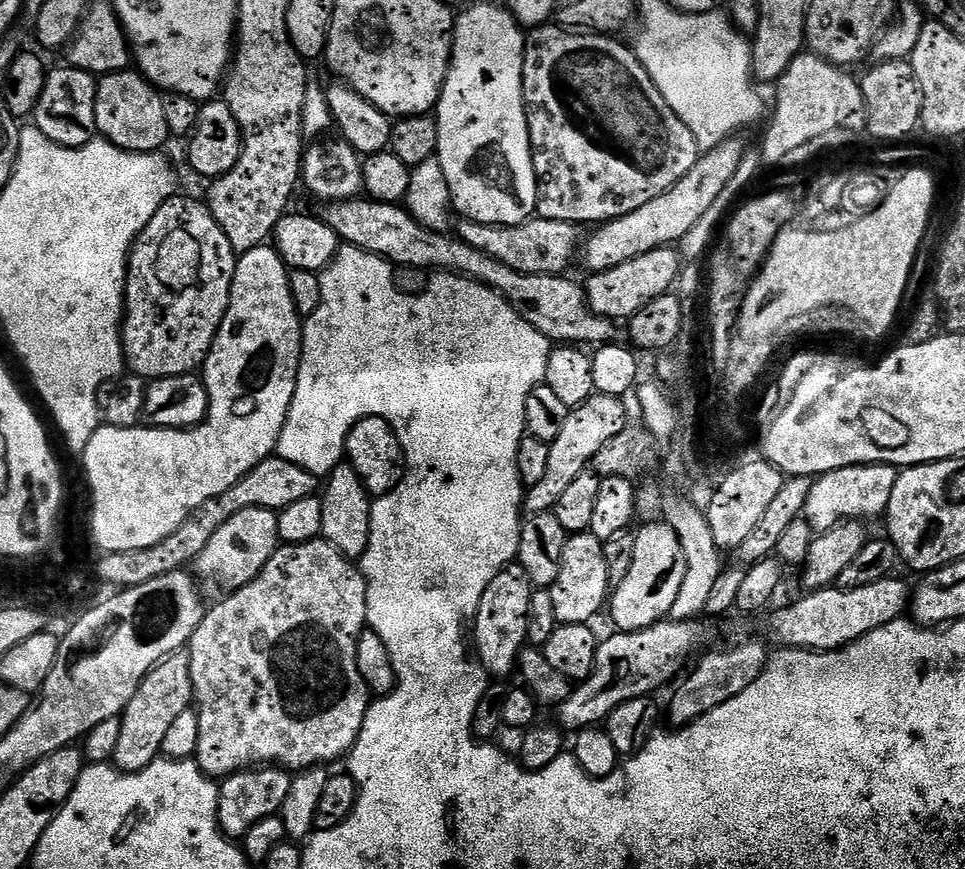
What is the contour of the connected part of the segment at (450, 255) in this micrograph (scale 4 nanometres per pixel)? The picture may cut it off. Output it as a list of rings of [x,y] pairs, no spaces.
[[[357,198],[323,210],[324,223],[332,227],[334,234],[345,245],[379,256],[393,266],[451,272],[454,276],[477,280],[503,296],[549,342],[560,346],[603,346],[617,339],[617,325],[604,316],[594,314],[585,289],[567,280],[567,275],[522,274],[518,270],[510,270],[510,266],[502,266],[502,262],[482,254],[482,250],[474,250],[474,246],[465,244],[455,235],[423,228],[407,207],[400,204],[383,204],[377,200]]]

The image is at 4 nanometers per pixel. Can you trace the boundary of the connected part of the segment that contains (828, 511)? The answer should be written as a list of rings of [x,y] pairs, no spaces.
[[[852,464],[848,468],[825,472],[812,481],[812,489],[802,513],[803,519],[807,520],[813,533],[819,534],[843,520],[871,522],[875,516],[883,517],[888,511],[890,494],[894,494],[897,475],[897,469],[891,464]]]

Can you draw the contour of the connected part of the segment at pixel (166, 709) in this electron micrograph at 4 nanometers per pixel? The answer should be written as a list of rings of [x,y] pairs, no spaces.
[[[187,651],[175,652],[160,661],[138,686],[134,698],[120,716],[122,735],[118,746],[114,746],[111,763],[121,772],[140,772],[148,768],[162,753],[162,741],[170,731],[170,725],[178,719],[178,714],[189,711],[193,703],[192,679]]]

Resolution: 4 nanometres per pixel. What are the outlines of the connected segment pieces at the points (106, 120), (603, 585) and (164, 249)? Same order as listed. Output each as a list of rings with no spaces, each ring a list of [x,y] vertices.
[[[125,70],[101,75],[94,102],[96,131],[103,139],[109,140],[115,148],[124,152],[159,153],[163,149],[160,147],[170,140],[164,101],[165,97],[156,85],[145,80],[139,71]]]
[[[591,531],[578,532],[565,539],[558,578],[553,582],[550,591],[554,598],[554,614],[561,624],[588,624],[603,608],[605,611],[610,589],[604,546]]]
[[[173,198],[167,200],[158,210],[158,214],[154,214],[154,218],[150,218],[146,230],[136,239],[128,257],[128,285],[124,288],[124,322],[122,325],[124,358],[127,367],[131,369],[135,375],[144,377],[145,381],[148,382],[160,380],[163,376],[186,376],[195,373],[197,369],[203,365],[204,360],[208,356],[208,351],[212,348],[214,338],[218,334],[222,318],[228,309],[232,279],[236,273],[237,253],[233,252],[230,242],[226,238],[226,234],[222,234],[218,222],[208,213],[207,207],[205,207],[201,201],[199,204],[196,200],[180,199],[181,198]]]

